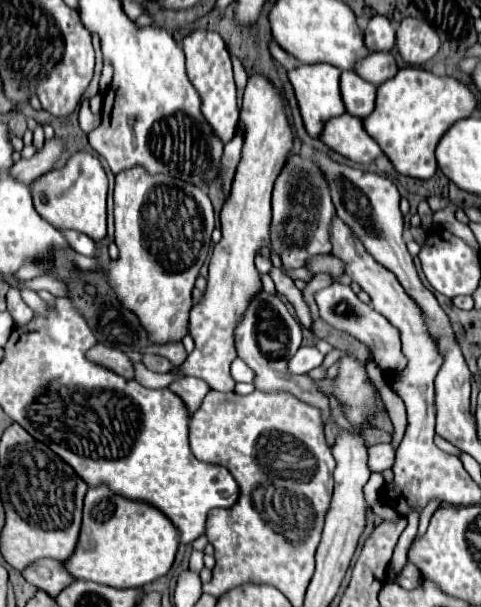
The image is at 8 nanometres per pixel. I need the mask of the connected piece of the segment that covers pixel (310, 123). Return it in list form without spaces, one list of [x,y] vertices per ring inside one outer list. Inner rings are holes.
[[[327,63],[299,65],[287,73],[289,83],[293,85],[293,91],[295,91],[295,99],[299,105],[299,113],[301,113],[305,131],[311,137],[317,137],[321,133],[325,121],[345,113],[345,105],[343,105],[341,93],[339,93],[339,75],[341,75],[341,71],[333,65],[327,65]]]

